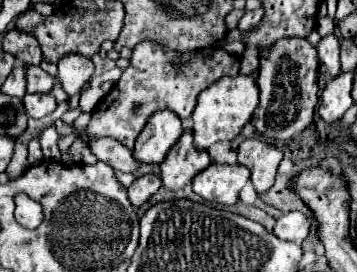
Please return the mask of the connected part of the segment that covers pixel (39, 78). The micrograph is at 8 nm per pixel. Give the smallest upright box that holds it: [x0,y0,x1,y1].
[26,66,56,94]

